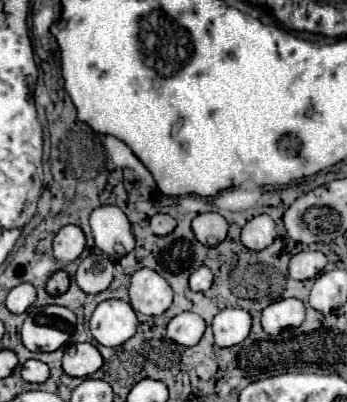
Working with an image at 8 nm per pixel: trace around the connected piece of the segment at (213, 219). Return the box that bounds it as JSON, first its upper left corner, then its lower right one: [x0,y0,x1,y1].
[193,212,229,246]

